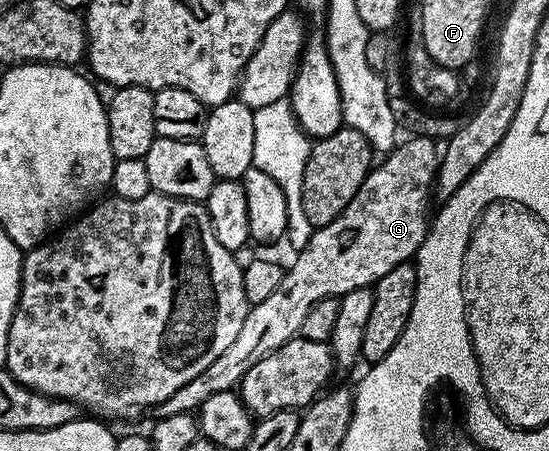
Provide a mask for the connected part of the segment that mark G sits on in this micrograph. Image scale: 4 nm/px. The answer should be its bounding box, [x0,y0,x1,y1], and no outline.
[152,135,440,420]

